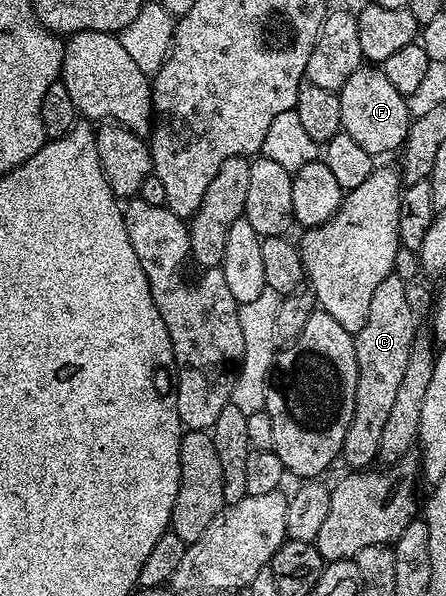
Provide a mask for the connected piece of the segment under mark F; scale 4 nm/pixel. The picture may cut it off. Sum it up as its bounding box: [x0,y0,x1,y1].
[337,65,412,156]

